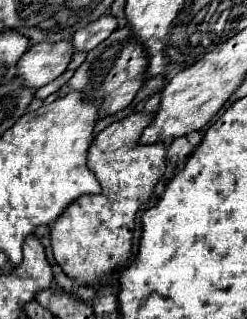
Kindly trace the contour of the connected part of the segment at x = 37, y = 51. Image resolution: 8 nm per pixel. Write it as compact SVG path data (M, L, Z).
M71 41L37 43L17 63L17 75L25 87L39 89L57 79L69 65L75 49Z

